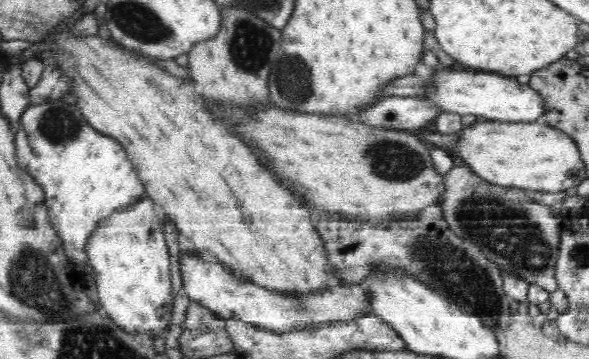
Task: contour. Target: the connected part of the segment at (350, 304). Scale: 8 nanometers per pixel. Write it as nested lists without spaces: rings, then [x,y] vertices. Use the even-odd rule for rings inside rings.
[[[212,258],[206,261],[202,259],[184,259],[181,265],[182,292],[190,300],[200,303],[202,307],[213,311],[218,317],[228,320],[236,319],[264,330],[287,333],[306,330],[319,324],[331,322],[347,322],[356,320],[365,315],[365,307],[372,307],[370,292],[363,285],[346,283],[334,284],[325,288],[316,288],[307,292],[280,292],[280,290],[266,289],[242,279],[233,274],[227,266],[220,265]]]

